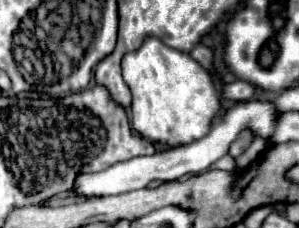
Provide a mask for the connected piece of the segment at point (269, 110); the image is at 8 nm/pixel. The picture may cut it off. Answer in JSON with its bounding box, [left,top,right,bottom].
[74,100,282,198]

